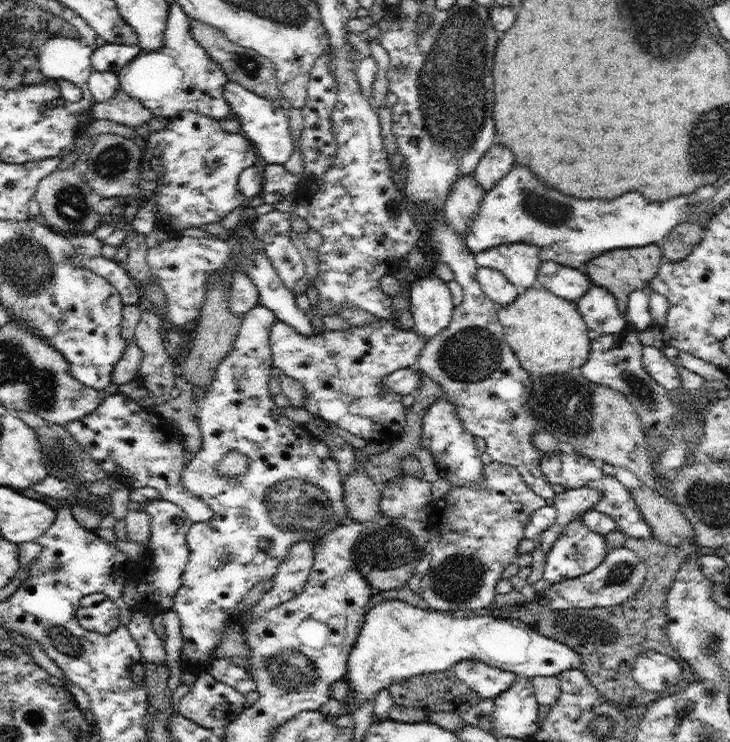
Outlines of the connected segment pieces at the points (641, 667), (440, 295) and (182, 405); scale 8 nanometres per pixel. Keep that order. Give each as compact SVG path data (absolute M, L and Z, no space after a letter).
M648 650L638 655L632 674L635 682L647 692L664 691L682 680L683 667L676 660Z
M437 274L425 278L417 276L410 287L409 310L414 318L412 329L430 340L440 334L452 320L455 306L451 290Z
M177 372L175 385L181 389L176 398L154 406L154 410L164 419L172 419L174 425L182 433L185 448L189 456L201 449L201 430L197 418L193 414L194 394L193 385Z

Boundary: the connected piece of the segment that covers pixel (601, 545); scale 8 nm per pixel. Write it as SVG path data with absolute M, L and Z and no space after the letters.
M581 517L576 518L564 528L560 538L556 540L554 546L546 553L543 577L551 583L556 583L592 572L597 566L602 564L608 551L604 537L597 532L588 530L587 526L581 521Z

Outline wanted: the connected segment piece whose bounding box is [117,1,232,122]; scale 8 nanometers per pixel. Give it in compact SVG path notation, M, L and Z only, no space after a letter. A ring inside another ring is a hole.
M174 1L169 7L164 31L165 45L160 50L141 49L134 60L126 63L117 73L120 88L128 96L139 100L153 115L167 119L182 111L196 111L220 122L232 117L231 106L224 96L224 87L228 82L226 73L192 38L191 20L180 3Z

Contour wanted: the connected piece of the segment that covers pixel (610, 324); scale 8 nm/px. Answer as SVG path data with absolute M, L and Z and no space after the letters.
M591 284L586 294L575 303L593 335L616 334L627 326L627 320L618 310L616 297L604 287Z

